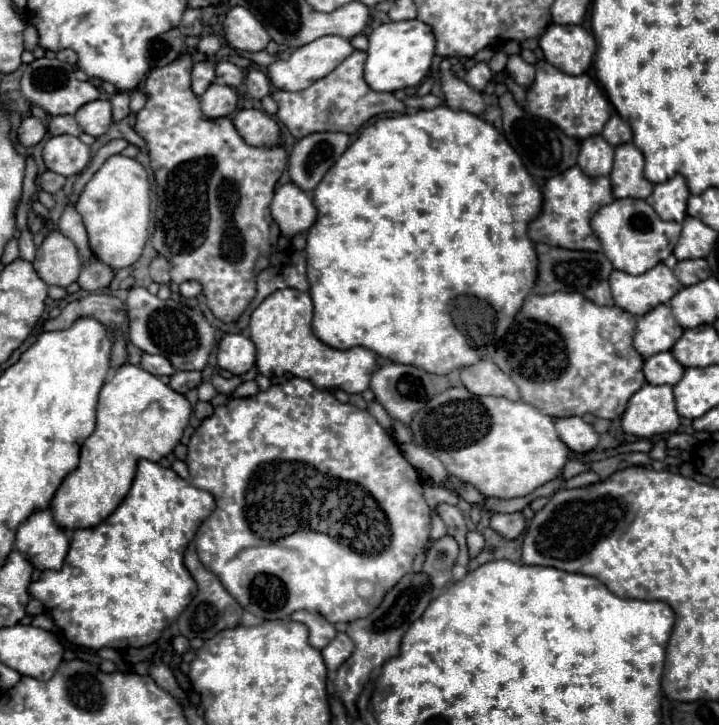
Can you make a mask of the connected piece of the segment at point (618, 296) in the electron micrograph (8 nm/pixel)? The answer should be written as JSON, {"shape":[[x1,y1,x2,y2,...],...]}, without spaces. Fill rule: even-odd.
{"shape":[[663,262,639,276,613,270,609,284,613,302,635,316,645,314,659,304,669,304,669,300,681,288,673,270,669,270]]}

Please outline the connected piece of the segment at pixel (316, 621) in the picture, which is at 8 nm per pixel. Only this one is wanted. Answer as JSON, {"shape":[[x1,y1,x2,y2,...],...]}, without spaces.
{"shape":[[299,610,299,612,291,614,291,620,301,622,309,628,309,644,317,650,323,650,333,640,333,636,337,634,333,624,329,624,321,614]]}

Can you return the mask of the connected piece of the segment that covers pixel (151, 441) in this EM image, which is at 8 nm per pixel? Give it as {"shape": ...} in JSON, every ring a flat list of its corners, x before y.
{"shape":[[133,364,117,366,115,374,101,388,99,408,97,408,97,428,81,446,79,466,65,476,65,480,61,482,59,490,55,492,55,496,51,500,51,510,55,514,55,520,63,528,69,528,69,530,91,528,91,526,97,526,99,522,103,522,129,492,139,458,149,458,151,462,159,462,161,458,171,454,189,424,191,412,193,410,191,410,189,400,183,394,171,390,157,376,153,376,147,370,133,366]]}

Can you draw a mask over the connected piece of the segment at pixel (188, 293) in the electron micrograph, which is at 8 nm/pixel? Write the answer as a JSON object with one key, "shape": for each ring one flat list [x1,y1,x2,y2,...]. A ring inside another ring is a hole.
{"shape":[[183,282,183,284,179,284,179,292,183,298,195,298,197,294,201,294,201,284,199,282]]}

